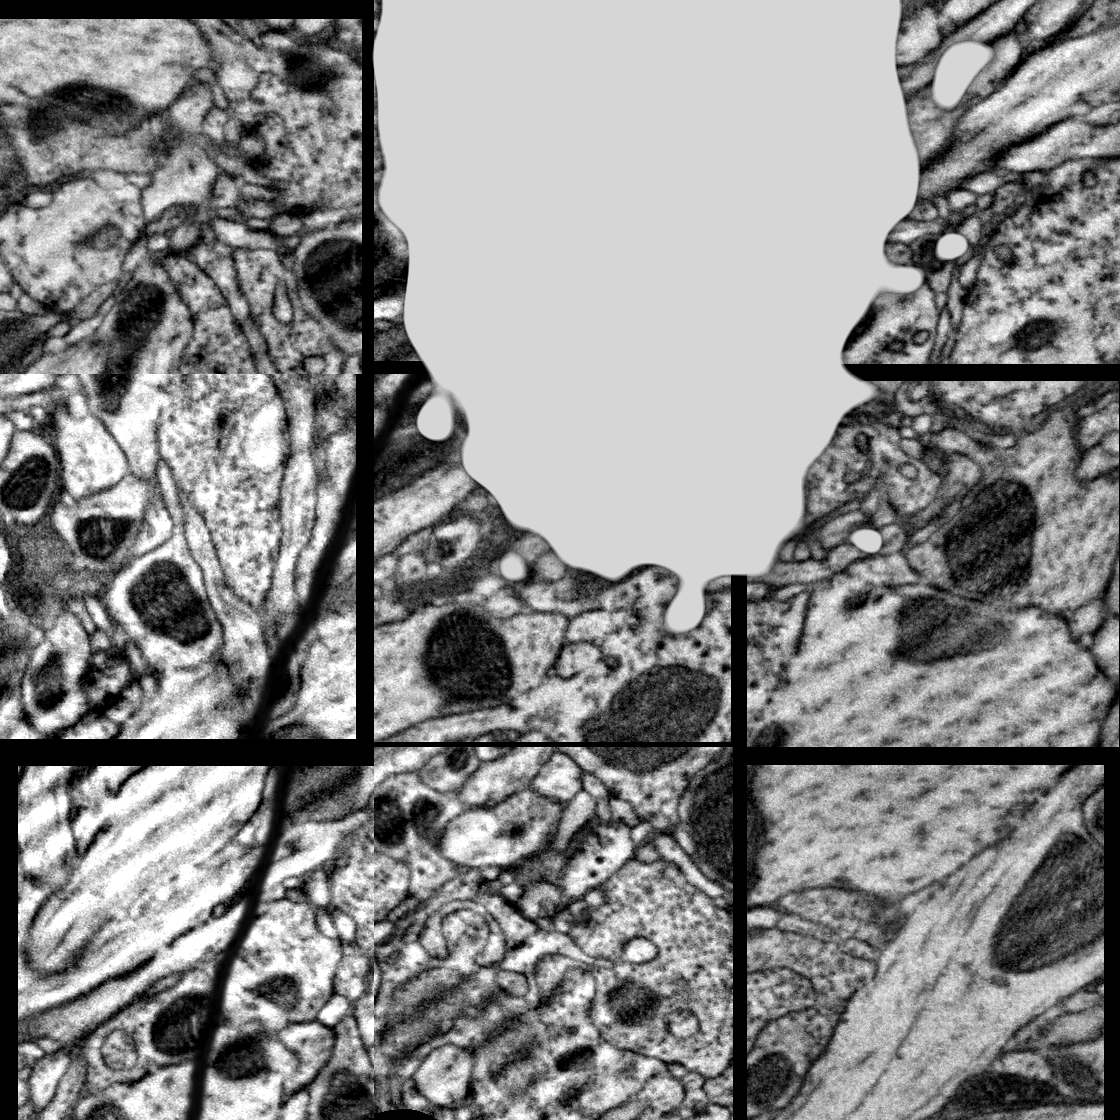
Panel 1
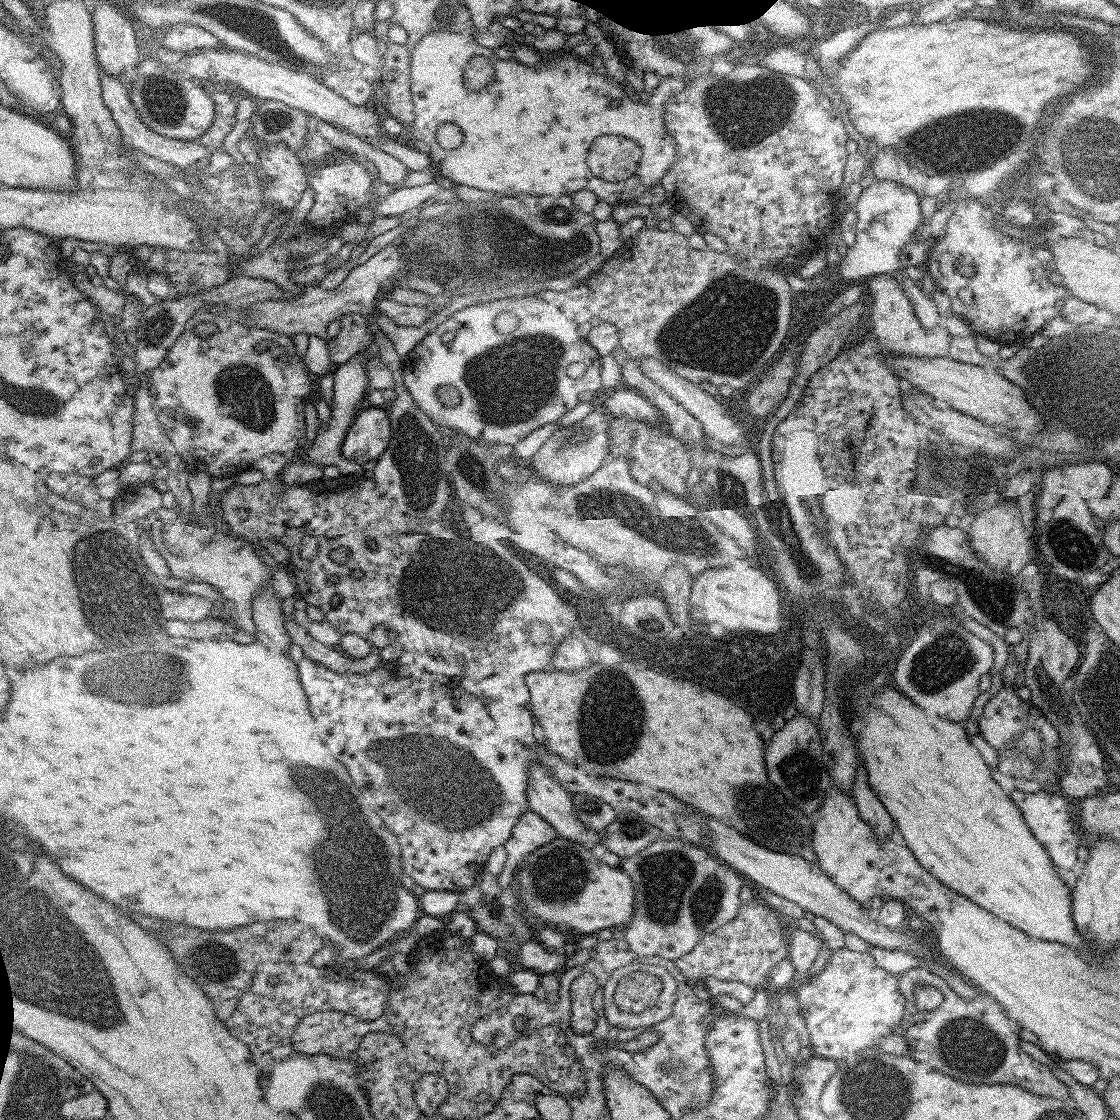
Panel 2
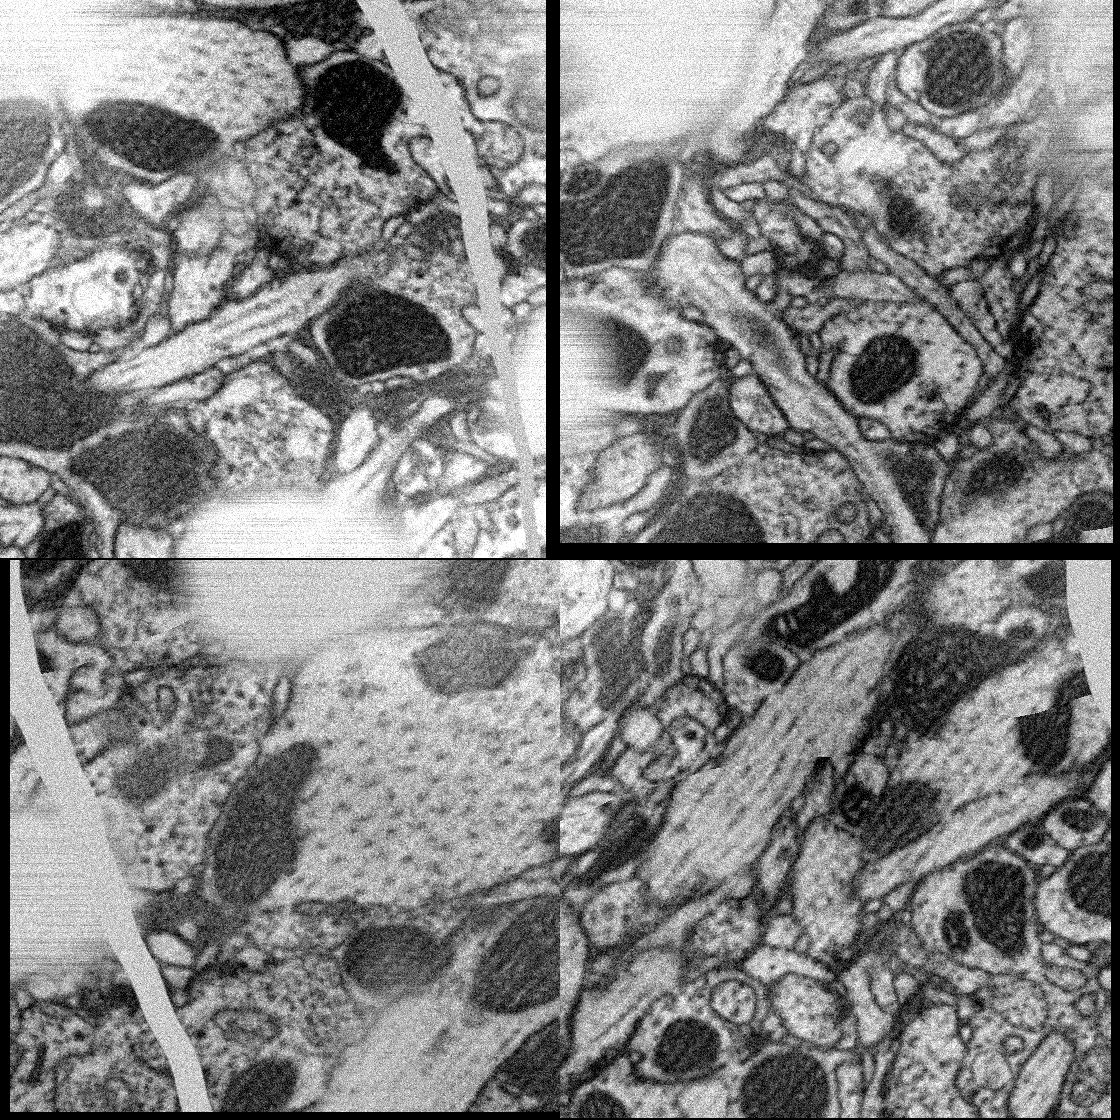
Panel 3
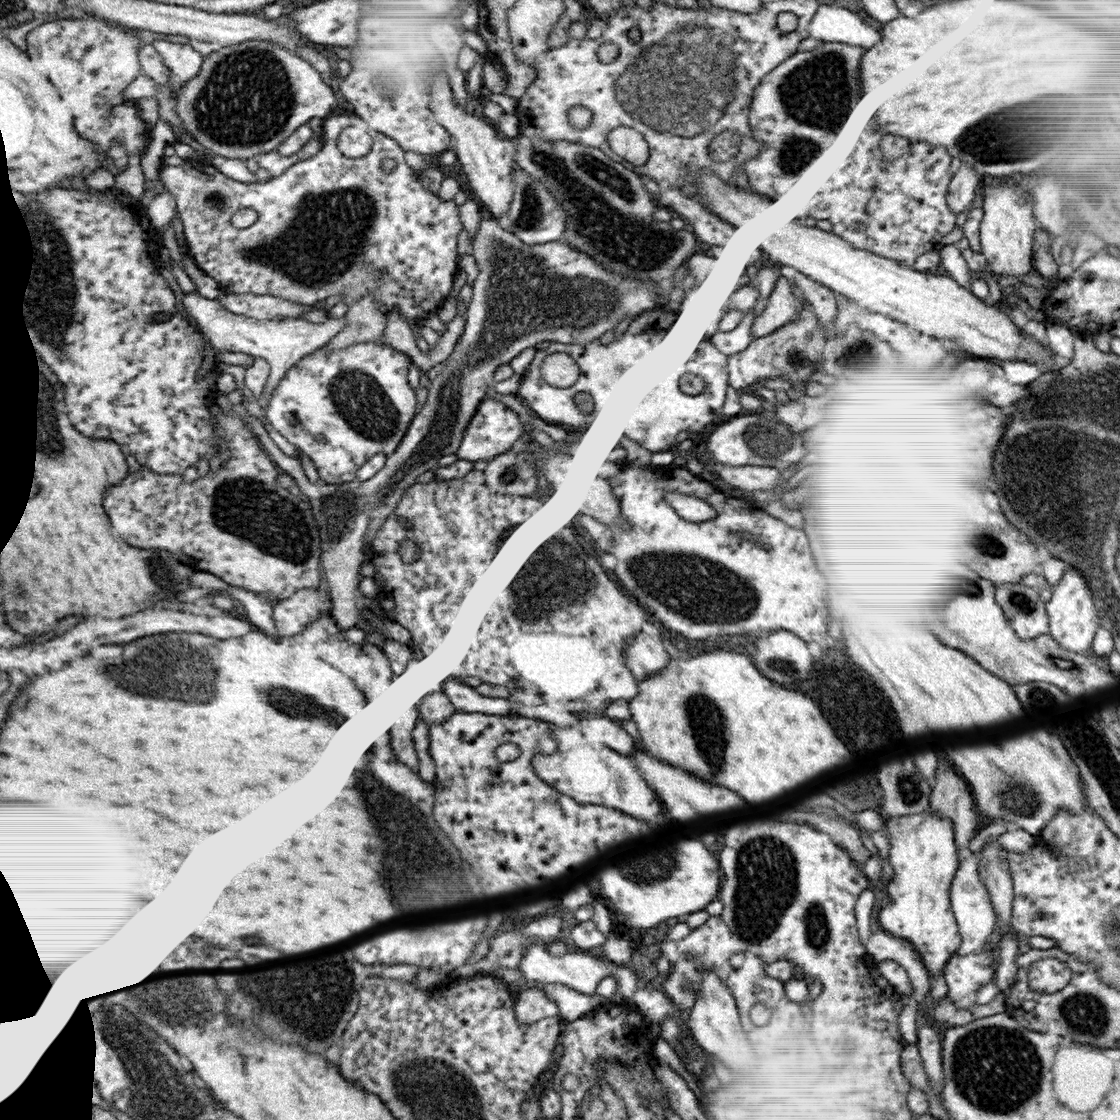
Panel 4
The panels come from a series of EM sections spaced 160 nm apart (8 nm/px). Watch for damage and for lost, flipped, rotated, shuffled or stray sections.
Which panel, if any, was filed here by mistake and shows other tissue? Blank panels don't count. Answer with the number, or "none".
none

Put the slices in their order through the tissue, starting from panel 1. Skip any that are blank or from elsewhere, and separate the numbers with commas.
1, 2, 3, 4

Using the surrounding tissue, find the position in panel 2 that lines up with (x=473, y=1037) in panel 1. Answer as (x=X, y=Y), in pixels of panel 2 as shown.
(x=632, y=1098)

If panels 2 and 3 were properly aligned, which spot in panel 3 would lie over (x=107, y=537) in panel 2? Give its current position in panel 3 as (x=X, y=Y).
(x=1074, y=506)

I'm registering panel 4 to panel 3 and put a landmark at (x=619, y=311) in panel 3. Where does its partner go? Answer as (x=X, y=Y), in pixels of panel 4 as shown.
(x=611, y=333)

